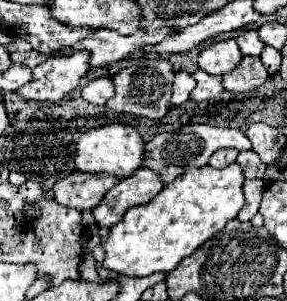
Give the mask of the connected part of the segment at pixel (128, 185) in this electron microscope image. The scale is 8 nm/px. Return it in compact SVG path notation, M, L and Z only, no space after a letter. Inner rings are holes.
M148 167L138 169L134 177L122 179L118 185L114 185L100 201L100 205L92 211L96 217L96 225L98 227L116 225L130 207L150 203L162 191L162 187L164 183L160 181L160 175L156 171Z

